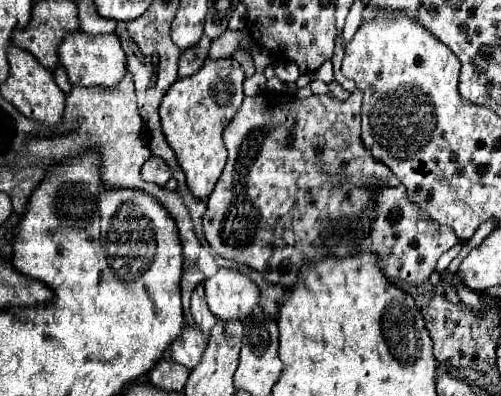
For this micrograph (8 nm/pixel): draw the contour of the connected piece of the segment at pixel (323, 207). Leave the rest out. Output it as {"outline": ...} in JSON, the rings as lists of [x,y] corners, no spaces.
{"outline":[[[361,89],[351,91],[345,101],[329,95],[311,95],[299,101],[289,95],[289,109],[275,109],[283,99],[283,95],[245,97],[241,109],[223,131],[229,157],[207,201],[203,219],[203,233],[211,249],[229,261],[259,271],[265,281],[283,287],[293,287],[301,267],[307,263],[361,253],[373,253],[389,279],[403,279],[413,285],[429,281],[437,259],[463,241],[457,239],[453,229],[435,223],[425,211],[415,207],[393,171],[369,155],[369,149],[361,143]]]}

